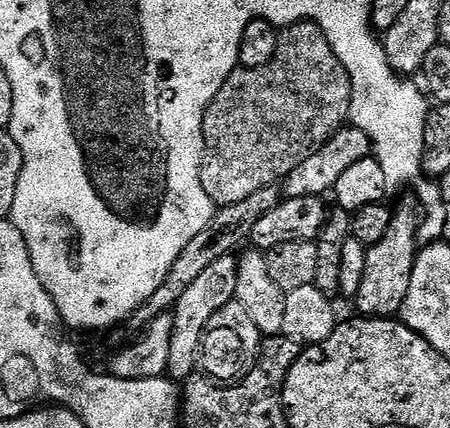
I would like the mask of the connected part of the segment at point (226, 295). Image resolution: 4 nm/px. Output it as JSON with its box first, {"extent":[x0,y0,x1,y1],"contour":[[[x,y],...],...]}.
{"extent":[168,254,240,381],"contour":[[[235,254],[226,257],[218,257],[214,265],[209,265],[204,272],[194,280],[194,285],[182,293],[174,308],[176,324],[172,330],[172,341],[170,343],[170,365],[168,375],[176,381],[186,381],[197,370],[202,359],[202,344],[204,332],[208,329],[208,322],[212,314],[221,311],[228,303],[236,299],[238,289],[238,271],[240,260]]]}

